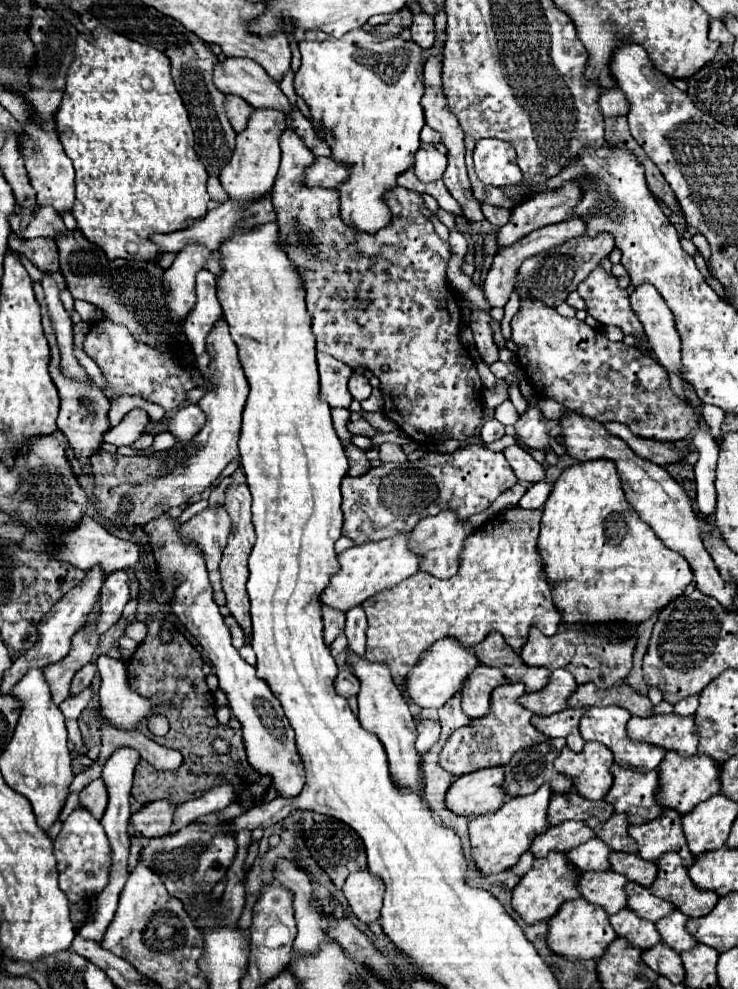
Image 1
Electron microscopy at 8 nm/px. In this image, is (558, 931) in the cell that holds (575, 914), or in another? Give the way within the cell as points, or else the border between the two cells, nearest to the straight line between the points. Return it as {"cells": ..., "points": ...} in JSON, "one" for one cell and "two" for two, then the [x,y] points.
{"cells":"one","points":[[571,923]]}

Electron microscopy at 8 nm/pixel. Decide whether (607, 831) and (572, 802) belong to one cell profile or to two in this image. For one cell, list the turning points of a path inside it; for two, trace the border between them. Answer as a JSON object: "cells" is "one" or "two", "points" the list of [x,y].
{"cells":"two","points":[[586,821],[590,817],[597,817],[601,822],[606,822],[607,820],[609,820],[609,818],[611,818],[611,816],[614,816],[614,813]]}

